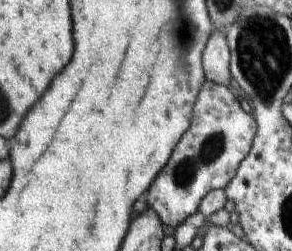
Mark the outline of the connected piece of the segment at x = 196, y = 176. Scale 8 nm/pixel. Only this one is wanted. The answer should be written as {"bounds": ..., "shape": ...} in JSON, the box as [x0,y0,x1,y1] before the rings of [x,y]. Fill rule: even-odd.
{"bounds":[146,81,257,228],"shape":[[[204,81],[194,103],[192,122],[180,144],[176,144],[168,170],[160,170],[152,188],[148,188],[146,198],[148,206],[160,217],[162,224],[178,228],[180,224],[198,212],[203,196],[214,189],[225,189],[240,166],[248,156],[257,122],[250,112],[244,112],[243,104],[232,92],[214,82]]]}

